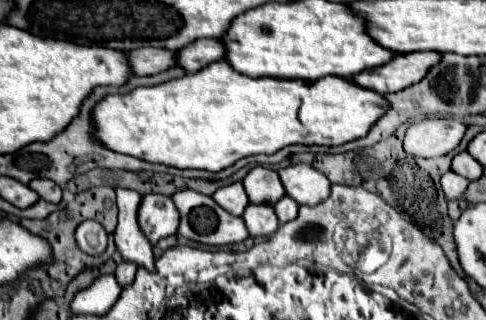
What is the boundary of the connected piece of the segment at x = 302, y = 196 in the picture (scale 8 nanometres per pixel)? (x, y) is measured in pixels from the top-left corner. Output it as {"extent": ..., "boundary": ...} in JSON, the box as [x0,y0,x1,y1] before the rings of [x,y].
{"extent":[278,164,330,206],"boundary":[[[294,164],[278,170],[280,180],[286,188],[286,194],[294,198],[298,204],[314,206],[328,198],[330,180],[310,164]]]}

